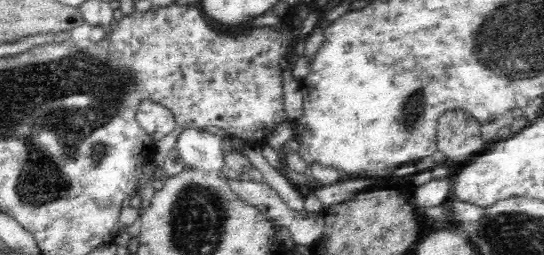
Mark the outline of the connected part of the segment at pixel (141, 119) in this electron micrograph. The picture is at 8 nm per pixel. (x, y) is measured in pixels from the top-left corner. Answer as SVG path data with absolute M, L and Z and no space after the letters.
M152 100L139 102L136 121L141 125L141 128L144 128L153 142L159 142L163 136L171 134L179 124L168 108Z

